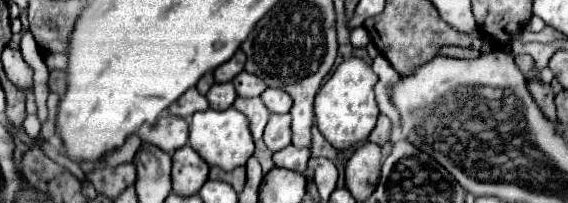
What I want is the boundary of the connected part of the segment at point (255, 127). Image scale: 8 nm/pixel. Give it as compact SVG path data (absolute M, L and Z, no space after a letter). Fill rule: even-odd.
M237 98L233 106L249 118L249 126L251 126L253 138L255 140L261 138L263 136L263 128L269 122L269 110L263 104L263 100L261 98Z

